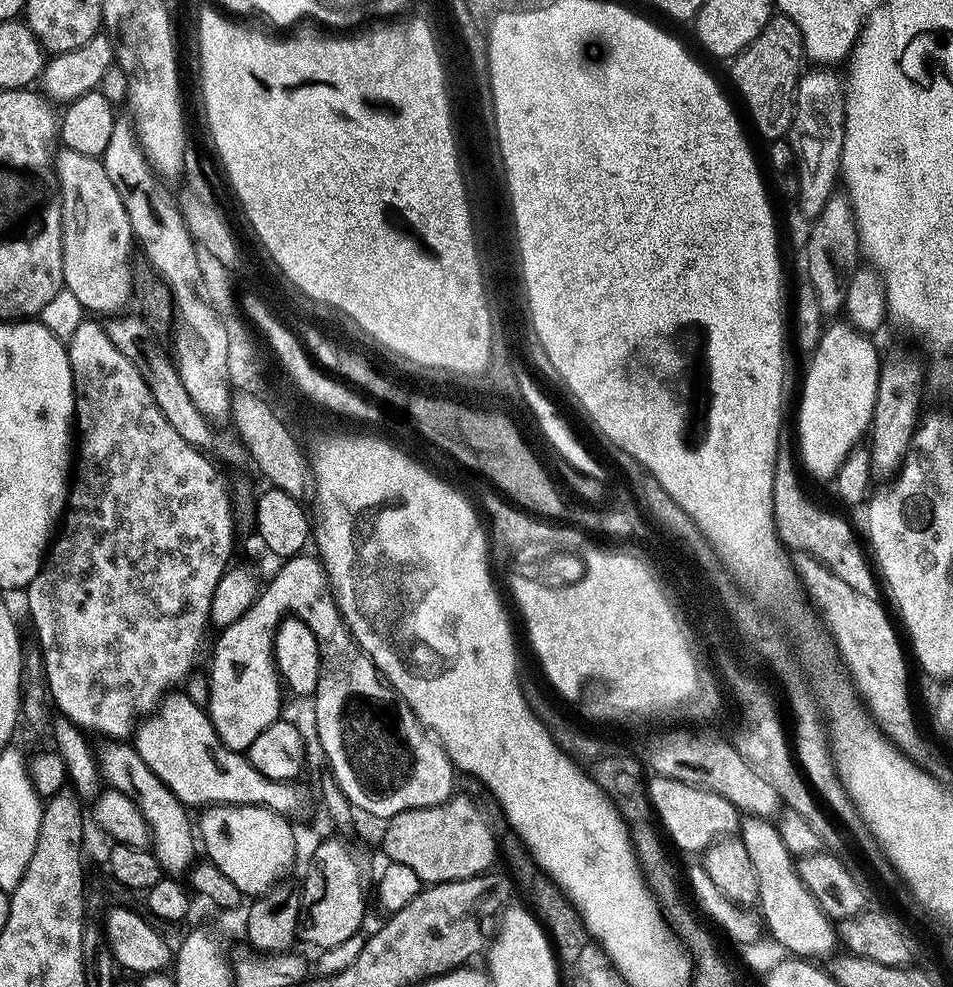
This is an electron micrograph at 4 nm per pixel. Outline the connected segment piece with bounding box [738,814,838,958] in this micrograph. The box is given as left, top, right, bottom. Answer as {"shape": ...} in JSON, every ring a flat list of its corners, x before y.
{"shape":[[746,814,741,817,738,838,746,847,750,862,754,865,755,877,758,878,759,898,757,903,767,933,769,930,771,936,780,945,792,951,789,953,797,957,816,958,812,956,825,955,824,957,827,957,831,955,836,950,834,949,836,944,838,946,837,927,831,918,823,912,812,893,808,891,801,878,799,878,793,853,782,842,779,827,767,817]]}

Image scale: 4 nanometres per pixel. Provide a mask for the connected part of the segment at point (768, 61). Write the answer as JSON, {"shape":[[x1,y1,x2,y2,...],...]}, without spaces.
{"shape":[[773,14,766,26,731,61,732,80,748,107,752,124,765,136,765,141,783,140,792,125,792,109,796,106,796,84,801,78,800,60,805,59,800,35,790,18]]}

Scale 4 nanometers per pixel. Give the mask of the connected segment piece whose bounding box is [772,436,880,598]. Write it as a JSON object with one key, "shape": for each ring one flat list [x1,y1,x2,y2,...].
{"shape":[[782,436,776,456,776,476,772,491,776,531,781,543,789,551,798,550,808,553,856,592,870,598,878,598,880,592,876,588,877,581,873,569,870,564,870,569,868,568,866,558,852,534,849,524,842,517,832,514,820,506,817,507,804,494,795,467,797,468,793,447,791,450,788,438]]}

